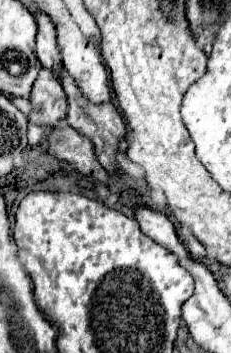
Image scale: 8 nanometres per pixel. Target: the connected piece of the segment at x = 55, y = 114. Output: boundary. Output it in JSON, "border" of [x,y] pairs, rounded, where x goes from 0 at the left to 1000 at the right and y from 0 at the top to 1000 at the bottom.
{"border":[[[186,193],[134,255],[126,340],[143,351],[247,357],[281,334],[290,334],[290,272],[264,249],[264,227],[229,204],[203,204]]]}

